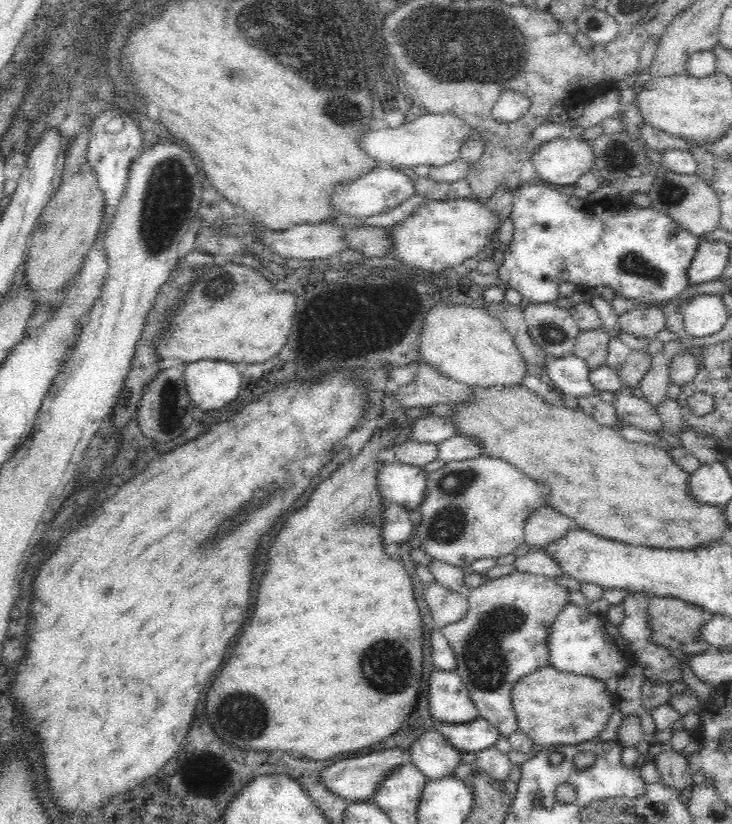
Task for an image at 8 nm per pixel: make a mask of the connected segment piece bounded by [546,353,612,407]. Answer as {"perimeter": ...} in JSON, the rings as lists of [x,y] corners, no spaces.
{"perimeter":[[[572,353],[553,358],[546,364],[546,372],[549,380],[564,394],[576,397],[593,395],[595,399],[599,400],[604,398],[607,407],[608,400],[612,400],[612,398],[608,398],[612,394],[606,394],[605,391],[596,391],[592,387],[592,384],[588,381],[590,368],[588,368],[586,361],[574,356]]]}

